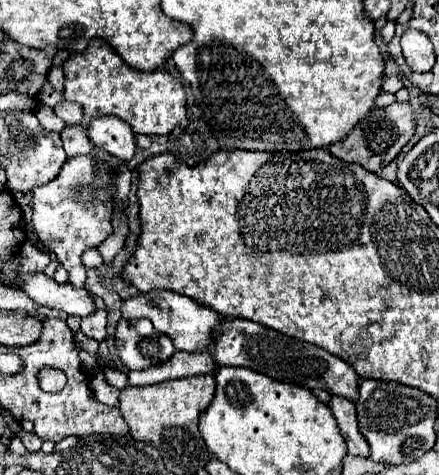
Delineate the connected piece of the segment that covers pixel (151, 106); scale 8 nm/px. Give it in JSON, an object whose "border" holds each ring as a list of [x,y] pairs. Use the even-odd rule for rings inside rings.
{"border":[[[92,38],[88,48],[80,54],[72,54],[64,62],[64,98],[78,102],[84,108],[84,124],[96,116],[118,116],[132,126],[136,134],[168,134],[176,126],[186,126],[186,96],[184,86],[178,78],[164,70],[140,72],[130,68],[116,50],[100,40]]]}

